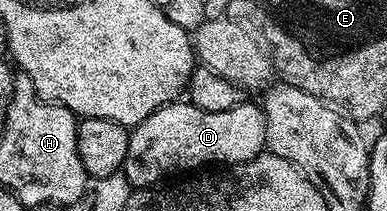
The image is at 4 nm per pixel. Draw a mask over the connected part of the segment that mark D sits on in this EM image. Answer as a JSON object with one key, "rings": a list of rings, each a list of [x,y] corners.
{"rings":[[[172,102],[158,108],[149,118],[130,129],[129,154],[121,172],[132,189],[149,188],[166,181],[174,172],[187,174],[190,168],[244,164],[263,155],[267,119],[258,103],[241,102],[233,110],[201,110],[189,102]]]}

